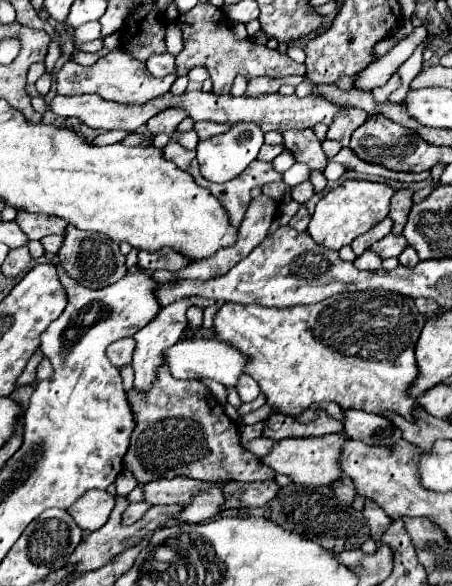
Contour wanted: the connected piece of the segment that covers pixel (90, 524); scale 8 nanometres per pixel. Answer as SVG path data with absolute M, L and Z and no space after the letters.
M88 490L88 494L80 496L68 508L68 514L76 520L80 528L92 532L102 528L108 522L108 516L114 506L116 506L116 500L106 490Z

